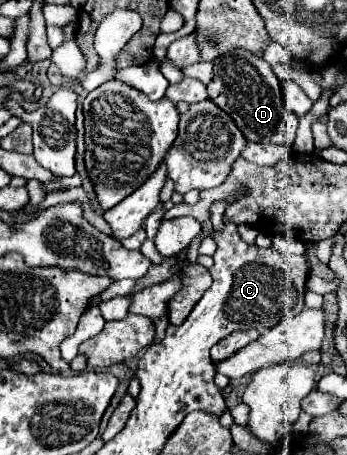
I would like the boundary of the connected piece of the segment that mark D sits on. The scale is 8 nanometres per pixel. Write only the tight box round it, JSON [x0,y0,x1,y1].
[207,49,299,145]

